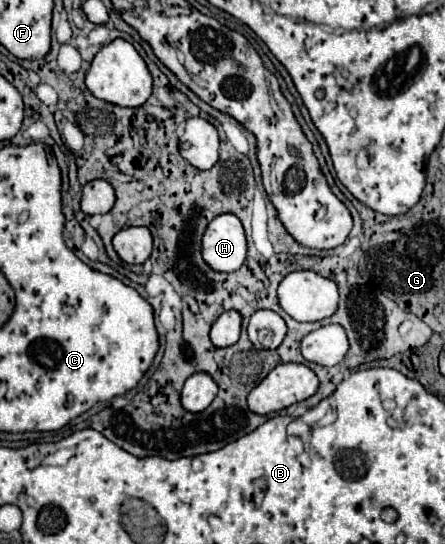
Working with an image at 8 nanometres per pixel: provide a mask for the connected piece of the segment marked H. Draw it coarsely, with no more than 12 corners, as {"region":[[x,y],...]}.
{"region":[[235,214],[215,216],[201,256],[215,272],[235,272],[247,254]]}

